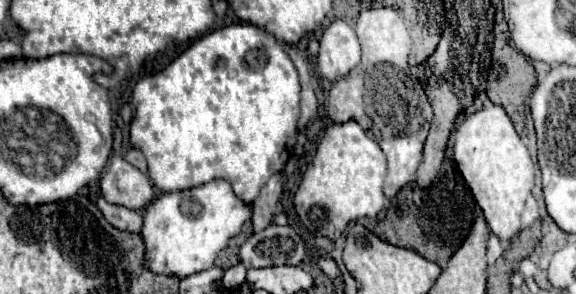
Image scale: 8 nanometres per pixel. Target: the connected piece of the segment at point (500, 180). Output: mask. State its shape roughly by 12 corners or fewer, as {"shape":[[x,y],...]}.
{"shape":[[485,92],[454,161],[490,231],[522,229],[534,163]]}

